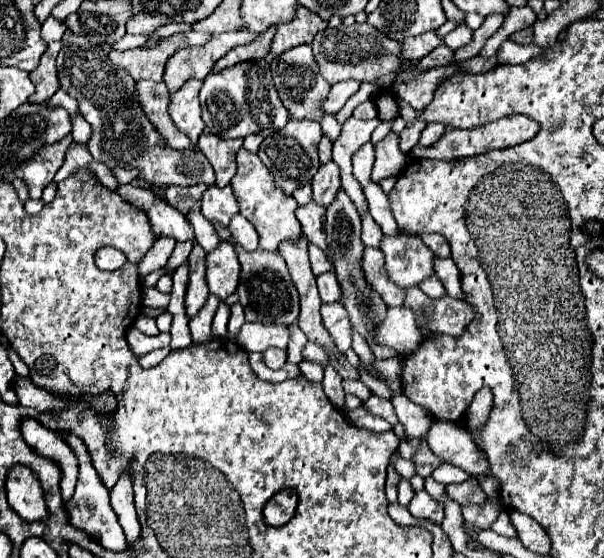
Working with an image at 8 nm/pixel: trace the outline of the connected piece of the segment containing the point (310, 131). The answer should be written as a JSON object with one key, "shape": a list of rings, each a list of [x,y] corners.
{"shape":[[[290,119],[284,129],[280,129],[278,133],[272,133],[270,137],[266,137],[262,141],[262,145],[258,149],[258,157],[270,169],[276,185],[282,187],[286,195],[292,195],[294,189],[298,189],[304,183],[310,183],[312,175],[318,171],[318,167],[320,167],[320,163],[318,163],[320,139],[322,139],[320,123]]]}

